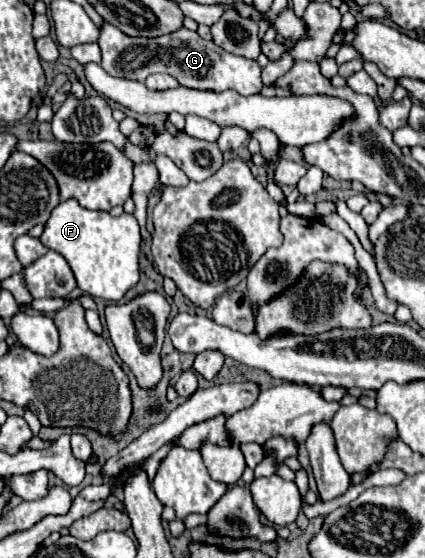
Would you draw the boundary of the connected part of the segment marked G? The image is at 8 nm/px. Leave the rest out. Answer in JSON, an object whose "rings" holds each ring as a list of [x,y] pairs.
{"rings":[[[104,24],[98,44],[102,50],[102,68],[112,76],[144,82],[150,74],[164,72],[174,76],[180,82],[180,86],[186,86],[192,90],[212,90],[212,92],[236,90],[242,96],[260,94],[264,86],[260,78],[262,68],[258,66],[256,60],[248,60],[248,58],[224,52],[214,42],[202,40],[198,32],[192,32],[186,28],[160,38],[130,38],[130,36],[124,36],[118,28]]]}

